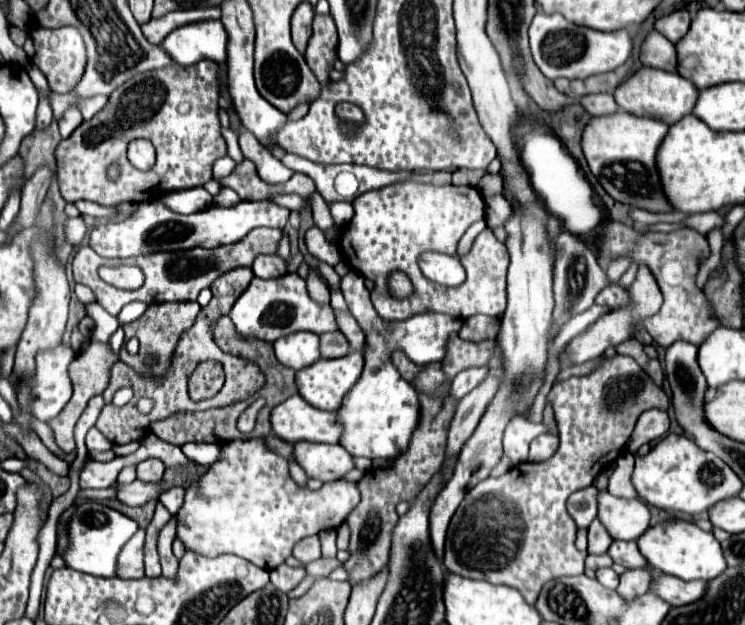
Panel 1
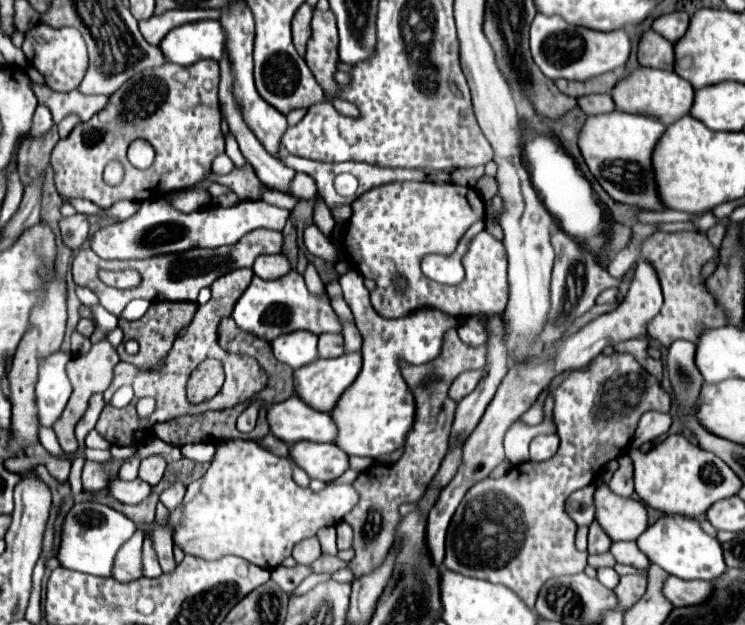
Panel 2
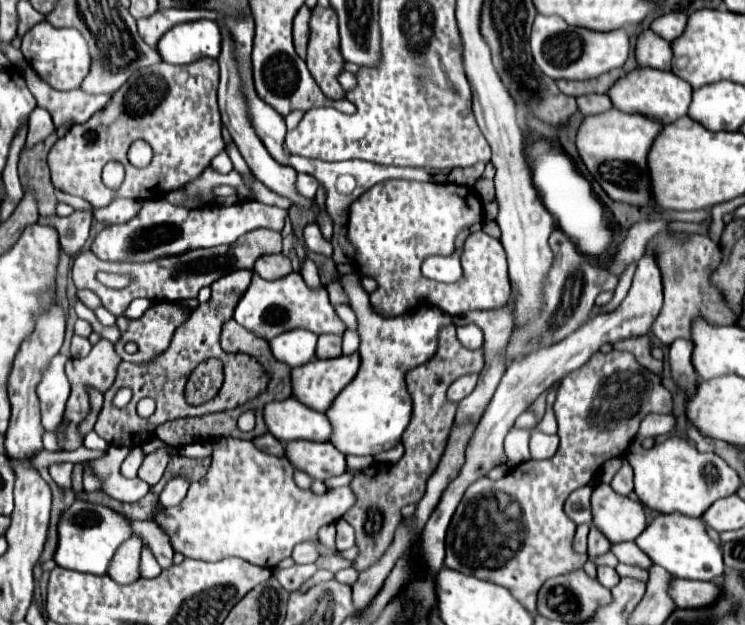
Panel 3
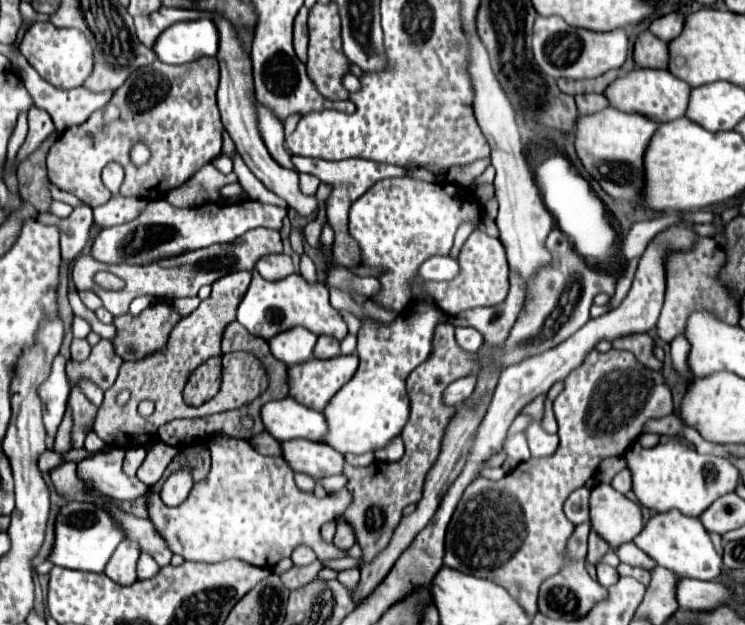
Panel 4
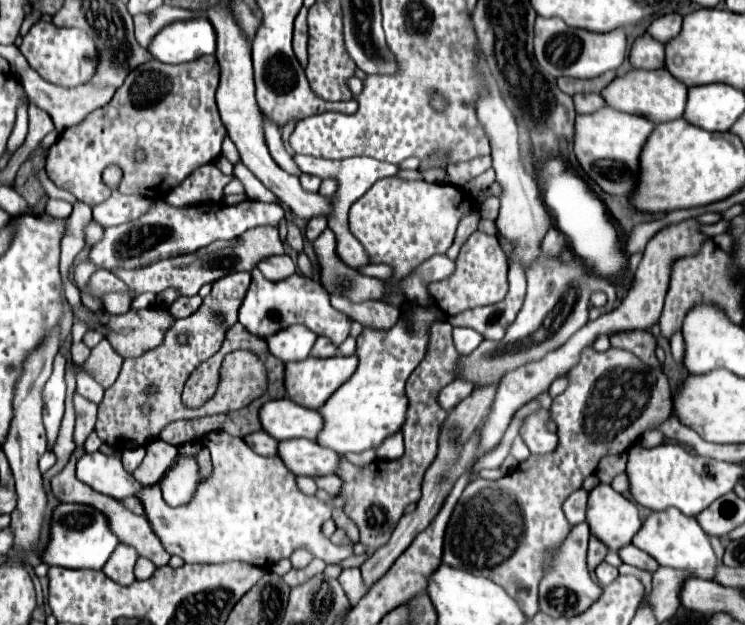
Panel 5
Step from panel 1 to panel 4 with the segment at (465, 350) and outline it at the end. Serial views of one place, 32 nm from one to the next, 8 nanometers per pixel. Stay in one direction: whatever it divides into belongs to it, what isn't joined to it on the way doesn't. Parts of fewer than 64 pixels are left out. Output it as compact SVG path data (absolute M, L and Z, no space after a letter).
M448 322L438 324L434 330L432 352L428 360L424 360L424 364L412 370L412 374L406 380L406 390L410 398L410 418L402 430L406 446L404 456L398 462L374 460L366 468L356 468L344 462L342 474L348 478L346 488L352 494L352 504L348 506L344 516L356 528L356 542L362 546L362 564L372 560L376 552L386 548L388 540L394 534L394 528L402 518L402 510L408 504L416 504L420 500L424 476L428 468L432 468L432 464L436 462L436 456L440 454L440 440L454 412L454 408L444 406L442 392L450 382L458 380L460 376L466 376L472 370L472 366L476 366L476 356L460 352L460 348L456 348L454 326Z

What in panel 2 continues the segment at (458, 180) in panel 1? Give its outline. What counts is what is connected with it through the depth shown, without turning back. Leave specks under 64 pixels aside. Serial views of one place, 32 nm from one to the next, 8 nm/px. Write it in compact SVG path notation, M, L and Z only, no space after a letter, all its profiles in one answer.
M462 168L462 170L452 170L450 182L452 184L462 184L468 188L474 188L476 182L484 176L484 168Z

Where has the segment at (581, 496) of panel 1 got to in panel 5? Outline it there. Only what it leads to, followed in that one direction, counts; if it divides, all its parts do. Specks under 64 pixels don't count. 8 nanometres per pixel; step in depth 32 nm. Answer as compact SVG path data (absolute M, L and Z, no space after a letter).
M584 488L572 492L566 502L564 502L564 514L568 518L570 524L578 524L586 520L586 500L588 500L588 492Z

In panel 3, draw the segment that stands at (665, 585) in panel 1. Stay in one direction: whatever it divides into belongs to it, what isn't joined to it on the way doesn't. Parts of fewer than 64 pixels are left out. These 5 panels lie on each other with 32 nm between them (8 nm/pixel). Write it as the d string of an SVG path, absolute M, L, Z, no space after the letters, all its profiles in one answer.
M674 578L670 584L670 596L678 608L706 608L722 596L722 586L716 582Z

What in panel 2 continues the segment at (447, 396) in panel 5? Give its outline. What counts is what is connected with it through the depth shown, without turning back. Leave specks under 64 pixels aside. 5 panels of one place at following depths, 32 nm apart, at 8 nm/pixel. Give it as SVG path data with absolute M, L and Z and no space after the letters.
M470 370L470 372L464 372L462 376L458 376L458 378L452 382L452 386L450 386L450 390L448 390L448 396L450 396L454 402L462 400L466 394L470 394L470 392L476 388L478 380L482 378L482 372L484 372L484 370Z

